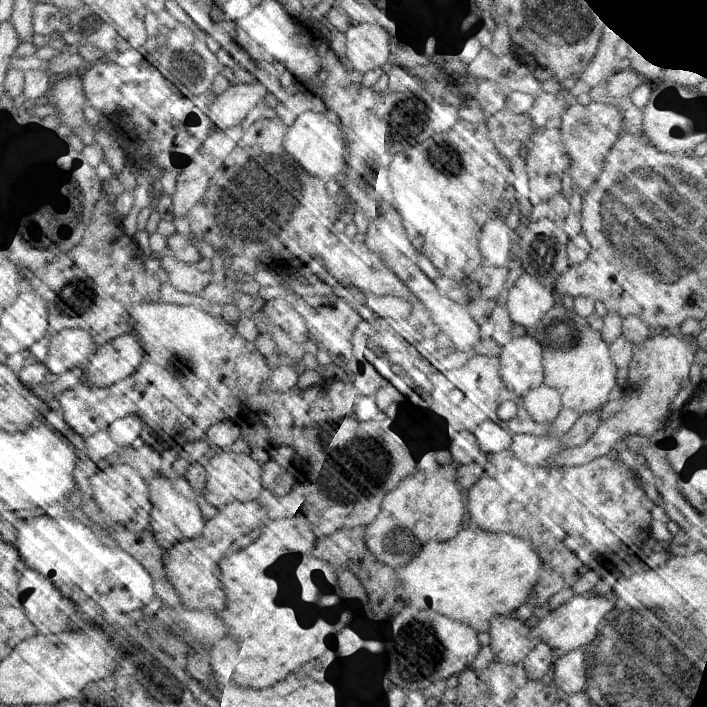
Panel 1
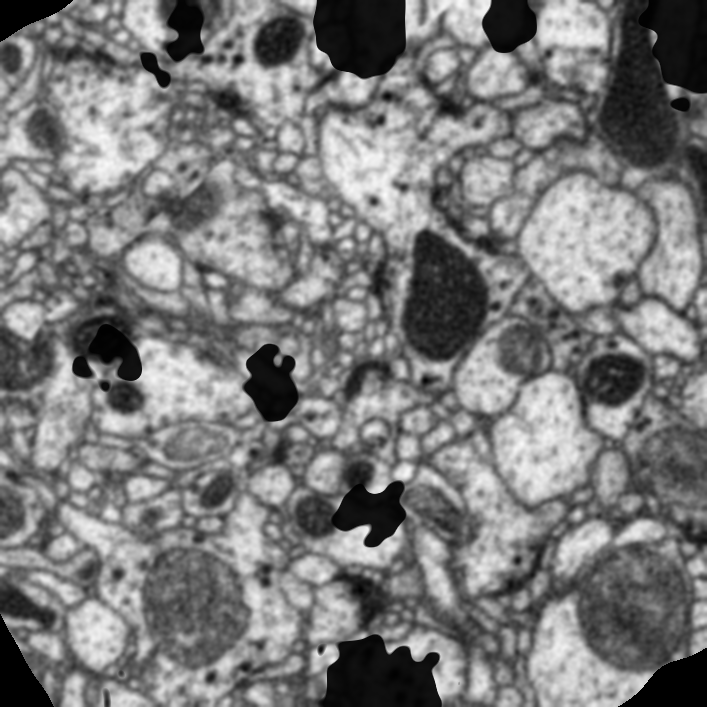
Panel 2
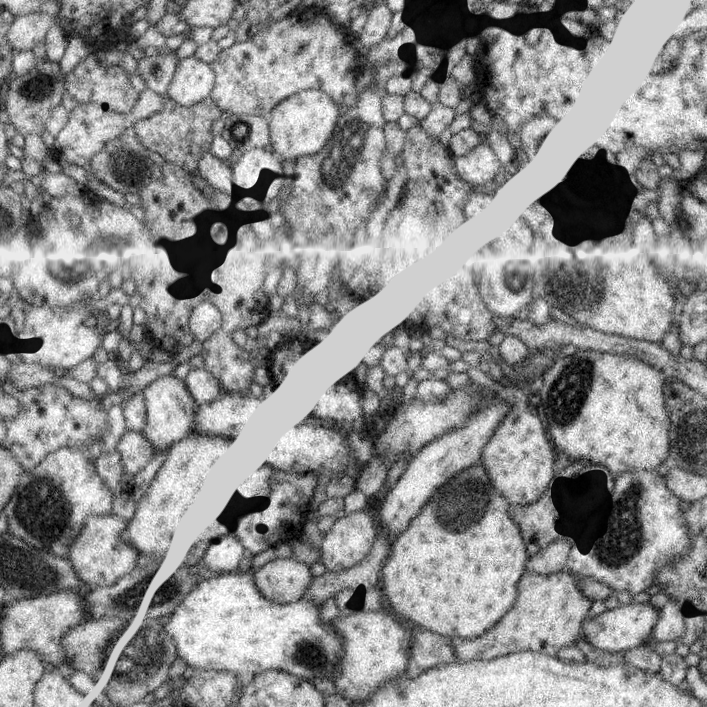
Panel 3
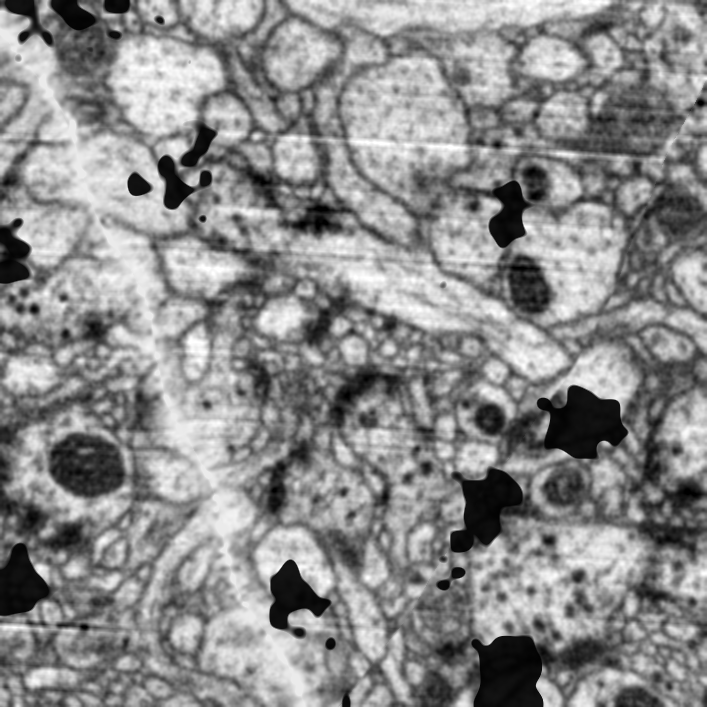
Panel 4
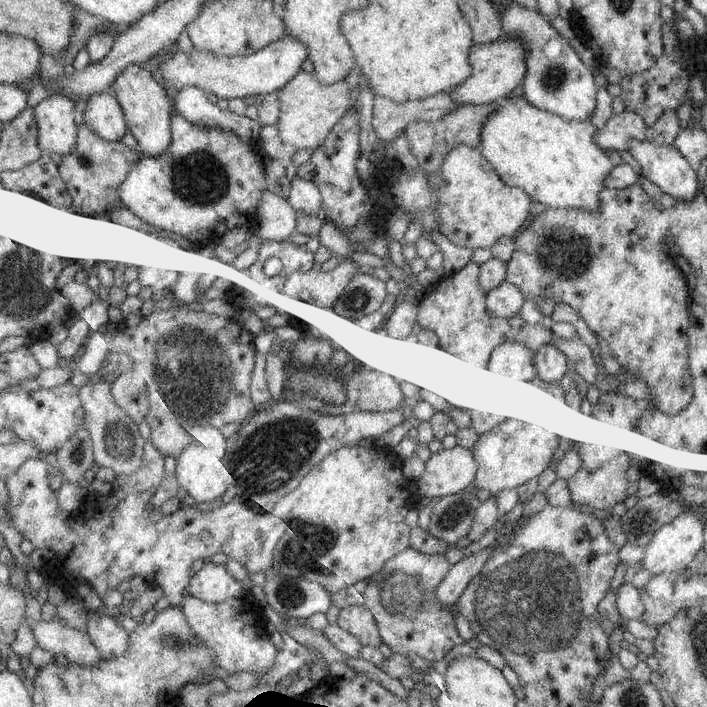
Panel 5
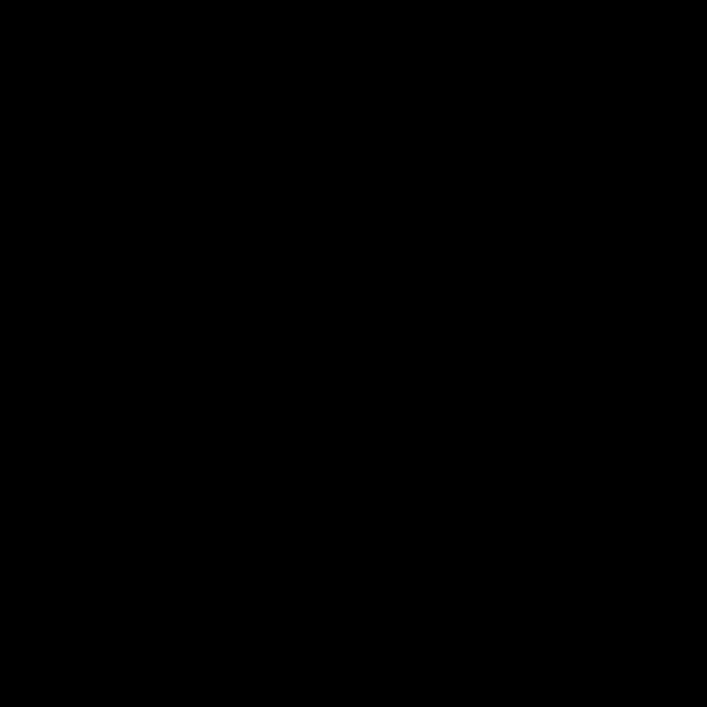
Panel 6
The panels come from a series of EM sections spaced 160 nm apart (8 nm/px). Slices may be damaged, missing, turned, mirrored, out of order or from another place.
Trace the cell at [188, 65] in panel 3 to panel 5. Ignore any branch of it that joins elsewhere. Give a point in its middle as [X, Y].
[211, 583]

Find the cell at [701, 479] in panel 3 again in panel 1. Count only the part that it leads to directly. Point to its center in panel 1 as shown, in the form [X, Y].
[511, 642]

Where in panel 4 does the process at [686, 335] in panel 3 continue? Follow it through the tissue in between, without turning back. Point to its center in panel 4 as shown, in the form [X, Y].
[670, 348]

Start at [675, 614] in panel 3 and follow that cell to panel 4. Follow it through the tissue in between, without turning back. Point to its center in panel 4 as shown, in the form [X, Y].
[606, 58]

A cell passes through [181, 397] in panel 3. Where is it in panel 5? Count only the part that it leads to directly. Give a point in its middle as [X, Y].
[104, 114]

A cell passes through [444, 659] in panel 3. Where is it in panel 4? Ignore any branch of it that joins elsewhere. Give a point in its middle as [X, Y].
[376, 211]

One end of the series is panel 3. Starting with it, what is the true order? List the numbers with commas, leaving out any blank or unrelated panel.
3, 4, 2, 1, 5

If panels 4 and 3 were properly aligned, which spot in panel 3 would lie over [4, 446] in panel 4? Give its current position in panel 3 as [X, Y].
[2, 280]

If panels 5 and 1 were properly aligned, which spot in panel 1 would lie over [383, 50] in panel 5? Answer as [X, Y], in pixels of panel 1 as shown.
[256, 560]

